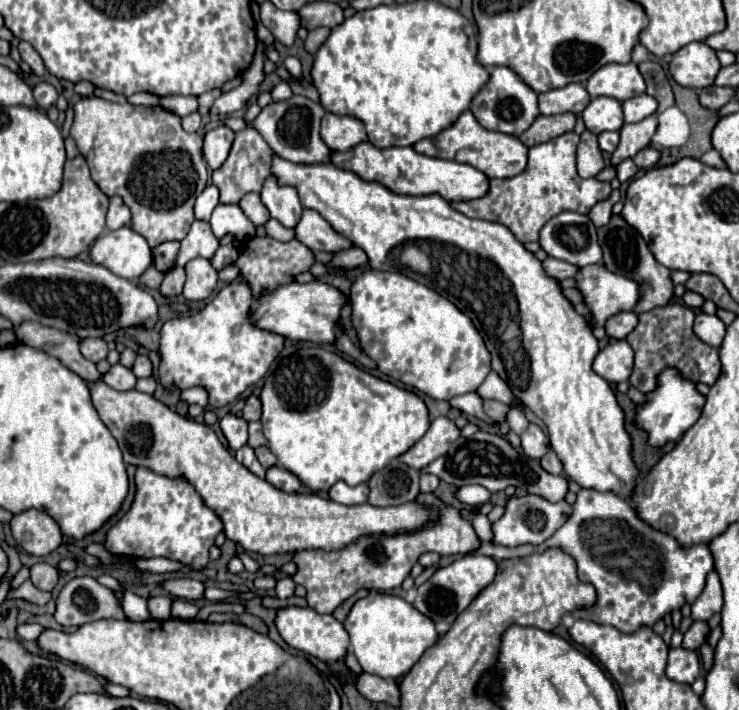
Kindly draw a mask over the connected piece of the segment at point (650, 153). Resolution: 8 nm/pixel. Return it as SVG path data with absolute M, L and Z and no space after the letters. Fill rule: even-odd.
M647 146L647 148L643 148L633 160L637 162L637 166L639 168L643 168L643 170L649 170L649 168L653 168L657 162L659 162L659 152L655 150L655 148L651 148L651 146Z

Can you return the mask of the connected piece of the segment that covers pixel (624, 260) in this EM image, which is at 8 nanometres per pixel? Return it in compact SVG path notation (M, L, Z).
M611 216L611 222L597 230L599 234L599 246L603 248L603 264L609 272L629 276L639 284L639 300L633 308L635 314L649 312L651 308L657 308L659 304L667 304L673 298L673 282L671 282L671 270L665 268L655 260L651 254L647 242L639 236L635 228L631 228L621 216Z

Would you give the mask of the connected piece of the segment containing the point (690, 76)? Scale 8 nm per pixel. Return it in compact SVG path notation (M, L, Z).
M691 42L681 48L673 58L669 72L677 84L683 88L707 88L713 86L721 64L715 56L715 50L703 42Z

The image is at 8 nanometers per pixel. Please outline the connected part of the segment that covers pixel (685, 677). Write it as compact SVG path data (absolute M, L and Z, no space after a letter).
M671 648L669 650L669 662L667 662L667 676L675 682L693 684L693 680L699 676L701 662L695 650L687 648Z

